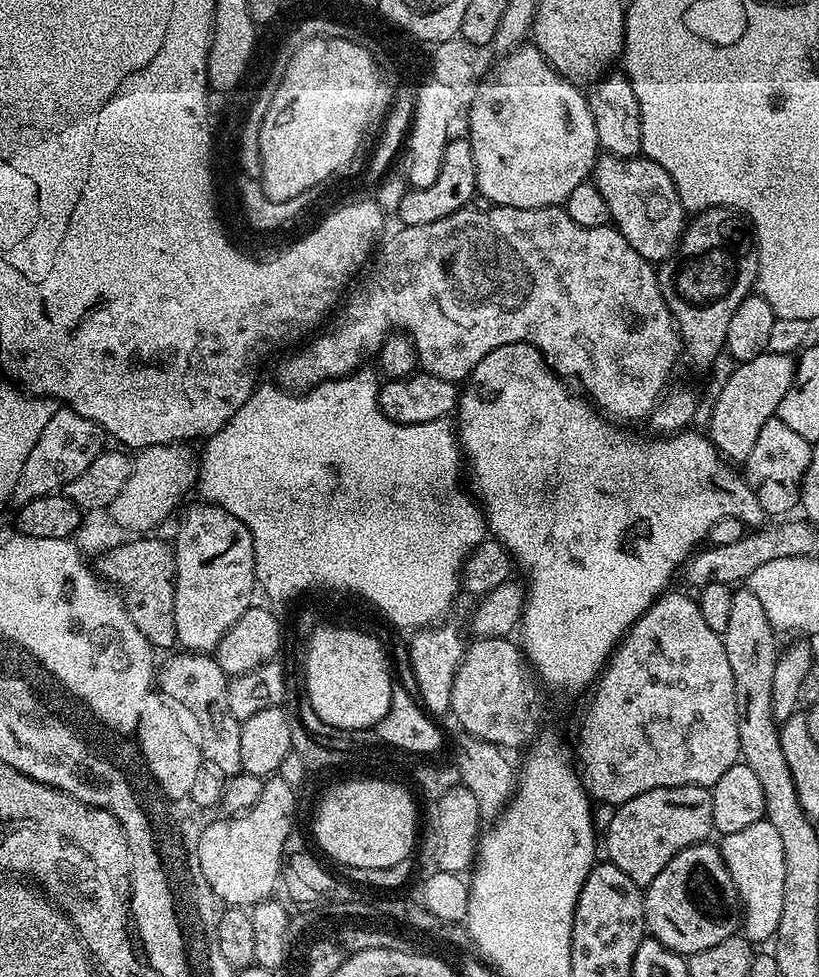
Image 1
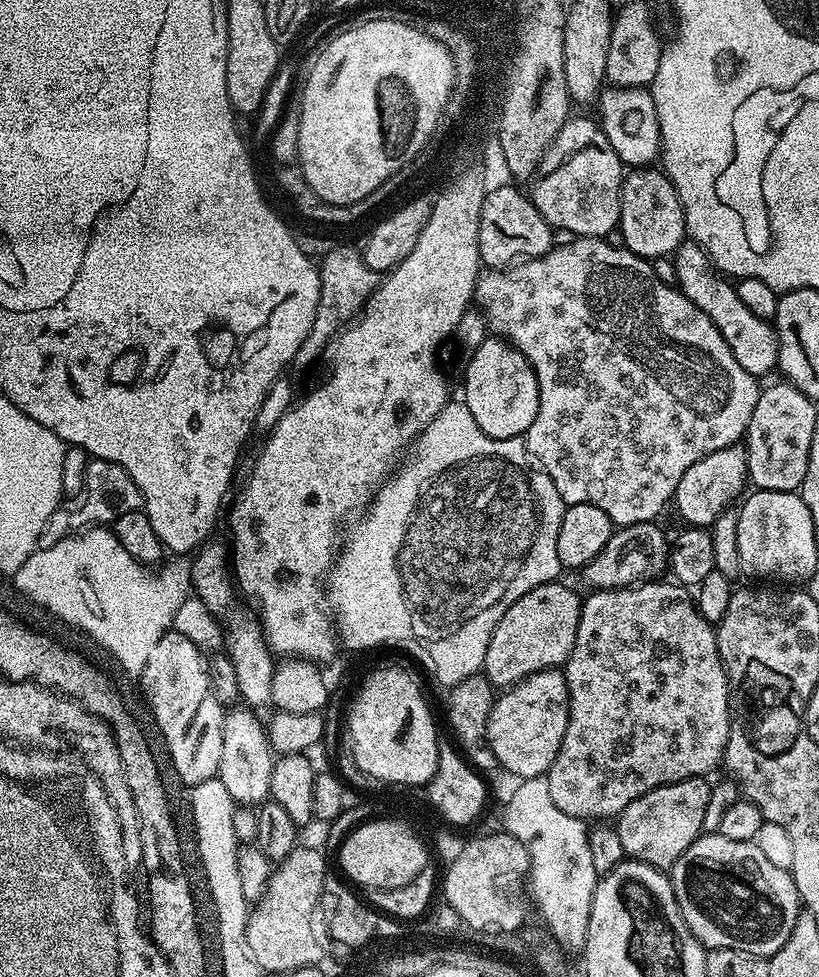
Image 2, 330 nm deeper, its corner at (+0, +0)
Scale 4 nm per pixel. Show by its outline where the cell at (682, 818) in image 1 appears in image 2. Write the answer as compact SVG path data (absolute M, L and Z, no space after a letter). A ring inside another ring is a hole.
M695 776L642 794L621 810L614 827L622 838L625 857L641 860L661 870L671 869L688 847L704 832L706 806L712 793L707 779Z

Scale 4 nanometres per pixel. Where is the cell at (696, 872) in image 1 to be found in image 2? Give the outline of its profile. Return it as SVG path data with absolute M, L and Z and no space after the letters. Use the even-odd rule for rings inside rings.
M702 834L688 847L686 854L672 864L670 879L678 910L694 938L705 949L746 950L755 956L770 958L786 946L786 938L790 938L790 930L794 930L794 922L802 911L791 871L774 866L751 840L734 842L719 834Z

